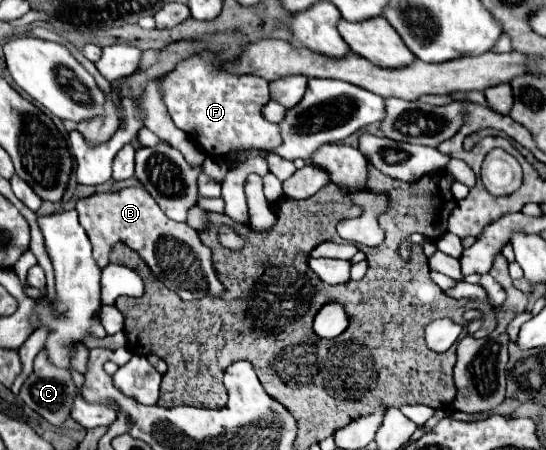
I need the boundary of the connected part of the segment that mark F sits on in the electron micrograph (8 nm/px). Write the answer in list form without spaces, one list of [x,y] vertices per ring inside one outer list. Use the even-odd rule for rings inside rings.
[[[210,51],[182,61],[162,79],[162,91],[174,125],[188,133],[208,157],[282,145],[280,127],[262,117],[262,107],[270,101],[268,81],[254,75],[230,75]]]

